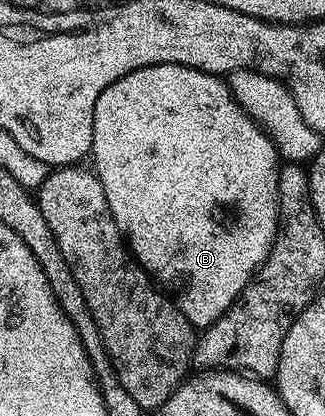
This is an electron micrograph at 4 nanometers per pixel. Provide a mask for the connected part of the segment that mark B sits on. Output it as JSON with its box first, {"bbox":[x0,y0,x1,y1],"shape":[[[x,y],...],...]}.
{"bbox":[92,63,279,328],"shape":[[[174,63],[140,67],[137,71],[127,73],[119,81],[107,85],[107,89],[99,93],[99,101],[95,101],[92,159],[97,180],[103,185],[103,193],[107,193],[107,205],[111,209],[111,217],[117,228],[121,230],[121,234],[125,236],[125,242],[129,250],[133,252],[134,259],[149,272],[158,284],[168,288],[173,302],[177,304],[183,317],[187,317],[187,321],[192,323],[194,328],[207,328],[216,319],[223,317],[223,313],[227,313],[229,306],[245,292],[247,284],[253,282],[257,272],[268,259],[279,226],[277,146],[269,138],[265,128],[237,104],[237,98],[230,91],[228,82],[222,76]]]}

